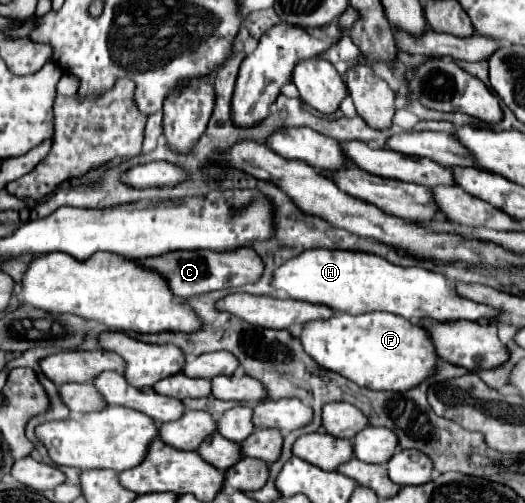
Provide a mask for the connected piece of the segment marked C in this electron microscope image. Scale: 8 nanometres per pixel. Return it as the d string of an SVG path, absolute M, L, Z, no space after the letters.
M238 248L234 252L214 252L214 250L194 250L194 252L170 252L156 258L138 260L140 266L164 274L170 290L176 298L188 300L196 294L206 294L212 290L242 288L246 284L256 284L262 278L264 262L252 248Z

